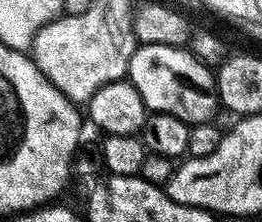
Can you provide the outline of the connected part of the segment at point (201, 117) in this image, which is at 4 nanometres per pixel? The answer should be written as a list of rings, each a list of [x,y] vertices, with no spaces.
[[[139,45],[130,57],[128,81],[140,92],[147,111],[156,114],[171,114],[193,124],[211,121],[220,110],[215,71],[180,46]]]

